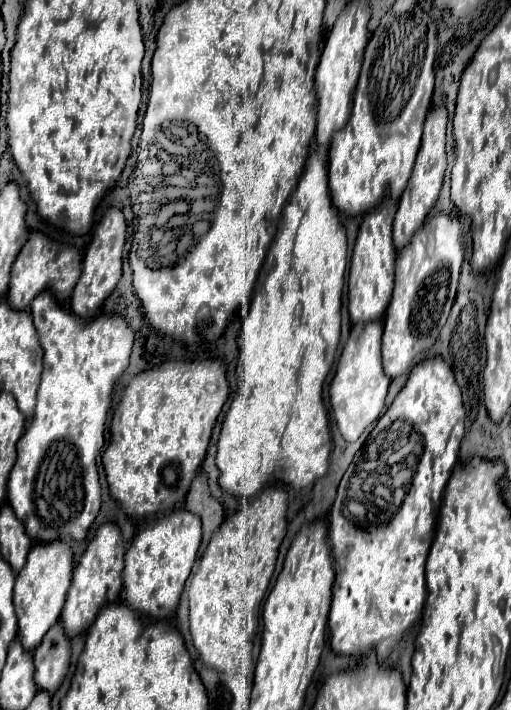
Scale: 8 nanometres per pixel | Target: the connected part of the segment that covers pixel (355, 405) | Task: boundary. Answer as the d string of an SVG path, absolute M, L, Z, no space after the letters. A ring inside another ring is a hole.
M380 321L374 323L362 323L354 325L350 331L350 339L344 345L344 351L340 355L336 375L330 383L330 403L334 411L334 419L338 423L338 429L346 441L356 441L364 429L380 417L388 393L390 379L384 375L382 369L382 331L384 325Z

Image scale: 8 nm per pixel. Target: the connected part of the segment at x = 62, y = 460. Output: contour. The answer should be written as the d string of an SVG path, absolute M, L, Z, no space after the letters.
M42 291L32 301L30 311L44 349L44 371L34 419L26 425L16 447L18 459L8 479L8 501L34 543L52 543L58 539L82 541L102 505L96 455L104 445L104 429L112 405L114 383L128 367L134 333L118 315L100 315L94 321L78 319L78 315L64 311L50 291Z

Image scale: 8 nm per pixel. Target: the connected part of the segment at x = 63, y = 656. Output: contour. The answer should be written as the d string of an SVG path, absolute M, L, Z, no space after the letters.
M58 621L44 637L42 645L34 649L34 667L36 675L34 681L38 689L44 689L46 693L54 693L64 675L68 673L70 665L70 639L66 639L62 623Z

